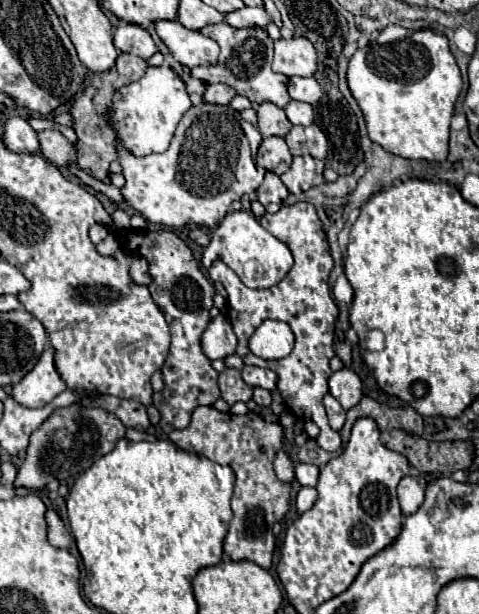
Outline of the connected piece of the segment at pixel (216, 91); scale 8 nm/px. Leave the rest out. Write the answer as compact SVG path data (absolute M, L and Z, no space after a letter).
M206 85L204 101L206 103L216 103L216 105L230 105L230 101L236 97L236 91L228 85Z

